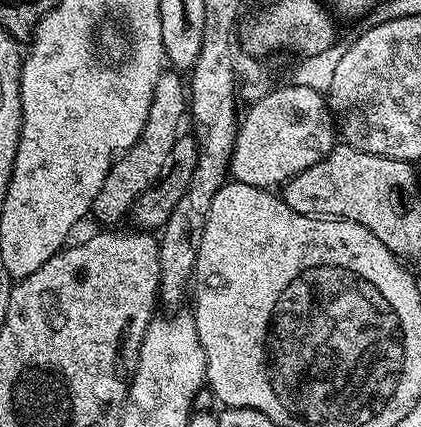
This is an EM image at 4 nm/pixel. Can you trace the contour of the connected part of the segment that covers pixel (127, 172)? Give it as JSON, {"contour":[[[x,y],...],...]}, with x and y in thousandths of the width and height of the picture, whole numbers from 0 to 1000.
{"contour":[[[392,162],[380,169],[371,206],[366,208],[366,237],[356,246],[356,265],[347,274],[347,293],[316,344],[295,356],[268,382],[252,405],[252,424],[219,473],[216,511],[228,511],[238,527],[276,527],[295,501],[311,496],[323,482],[328,461],[340,447],[352,445],[392,407],[401,389],[409,351],[423,330],[418,304],[428,286],[442,279],[442,194],[416,164]]]}

